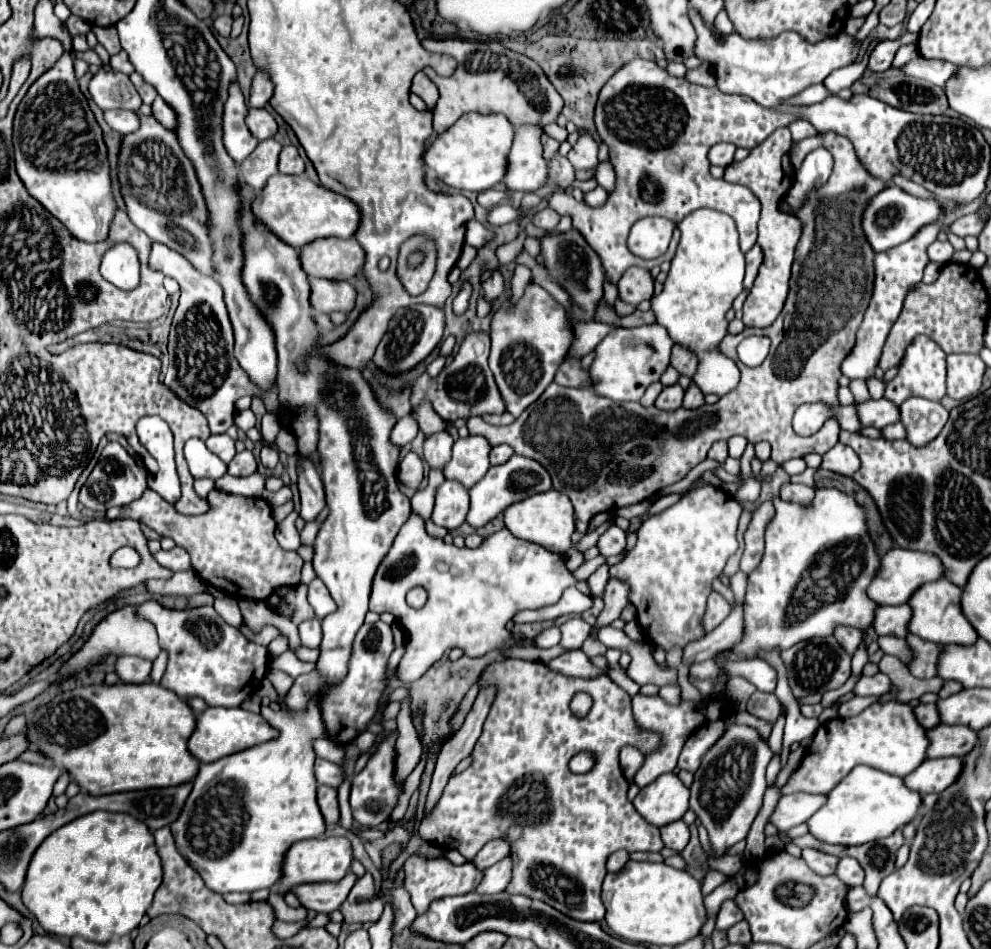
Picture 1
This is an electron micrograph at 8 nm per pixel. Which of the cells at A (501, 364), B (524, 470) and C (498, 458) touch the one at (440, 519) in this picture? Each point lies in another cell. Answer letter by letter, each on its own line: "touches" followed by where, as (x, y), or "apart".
A: apart
B: touches (468, 506)
C: apart

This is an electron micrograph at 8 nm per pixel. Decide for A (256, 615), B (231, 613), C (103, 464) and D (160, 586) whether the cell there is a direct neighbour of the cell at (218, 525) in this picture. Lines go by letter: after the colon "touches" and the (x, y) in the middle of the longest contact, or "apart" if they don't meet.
A: touches (251, 599)
B: touches (231, 595)
C: touches (127, 504)
D: touches (199, 575)

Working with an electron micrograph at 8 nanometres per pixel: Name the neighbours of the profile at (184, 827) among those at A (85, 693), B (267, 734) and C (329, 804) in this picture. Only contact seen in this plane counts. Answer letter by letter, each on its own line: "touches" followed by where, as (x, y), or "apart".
A: touches (197, 772)
B: touches (252, 745)
C: touches (319, 808)

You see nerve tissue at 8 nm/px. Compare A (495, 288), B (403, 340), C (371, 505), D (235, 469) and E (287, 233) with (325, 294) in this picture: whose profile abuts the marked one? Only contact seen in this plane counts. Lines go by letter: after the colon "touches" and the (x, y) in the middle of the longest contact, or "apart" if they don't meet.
A: apart
B: apart
C: touches (310, 295)
D: apart
E: apart

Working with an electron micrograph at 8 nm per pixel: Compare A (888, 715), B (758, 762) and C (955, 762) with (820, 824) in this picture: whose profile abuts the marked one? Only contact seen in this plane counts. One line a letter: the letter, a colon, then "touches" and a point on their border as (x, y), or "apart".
A: touches (871, 767)
B: apart
C: touches (911, 789)

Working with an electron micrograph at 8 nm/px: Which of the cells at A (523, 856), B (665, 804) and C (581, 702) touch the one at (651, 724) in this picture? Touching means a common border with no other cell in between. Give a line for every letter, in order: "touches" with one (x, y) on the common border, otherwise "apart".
A: touches (643, 730)
B: touches (655, 778)
C: apart

